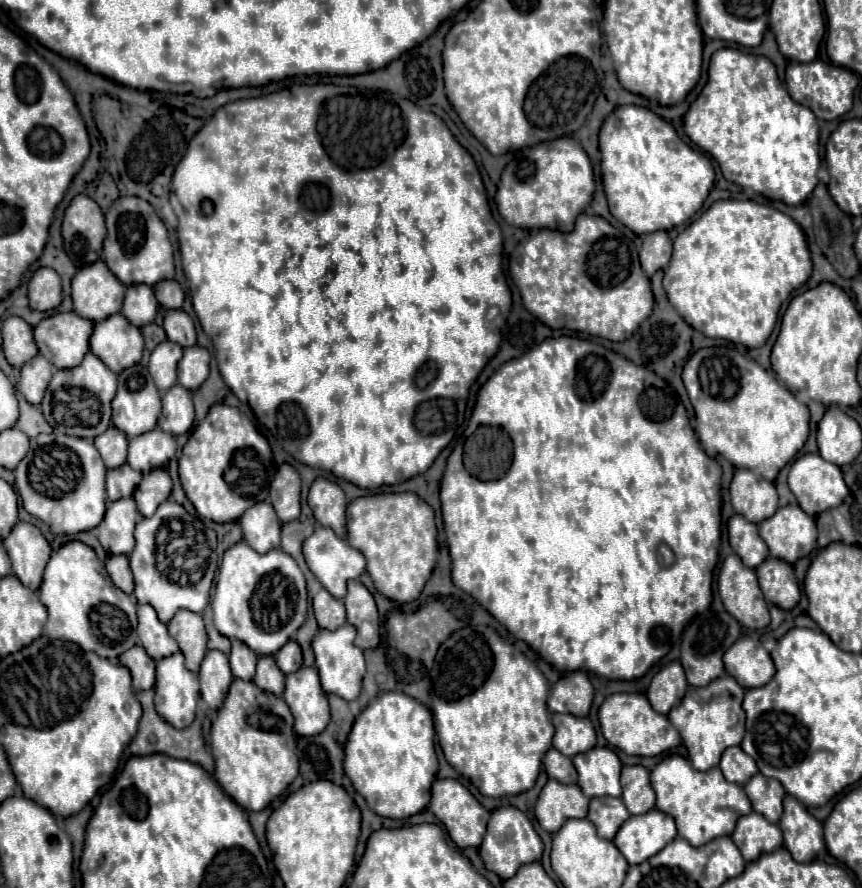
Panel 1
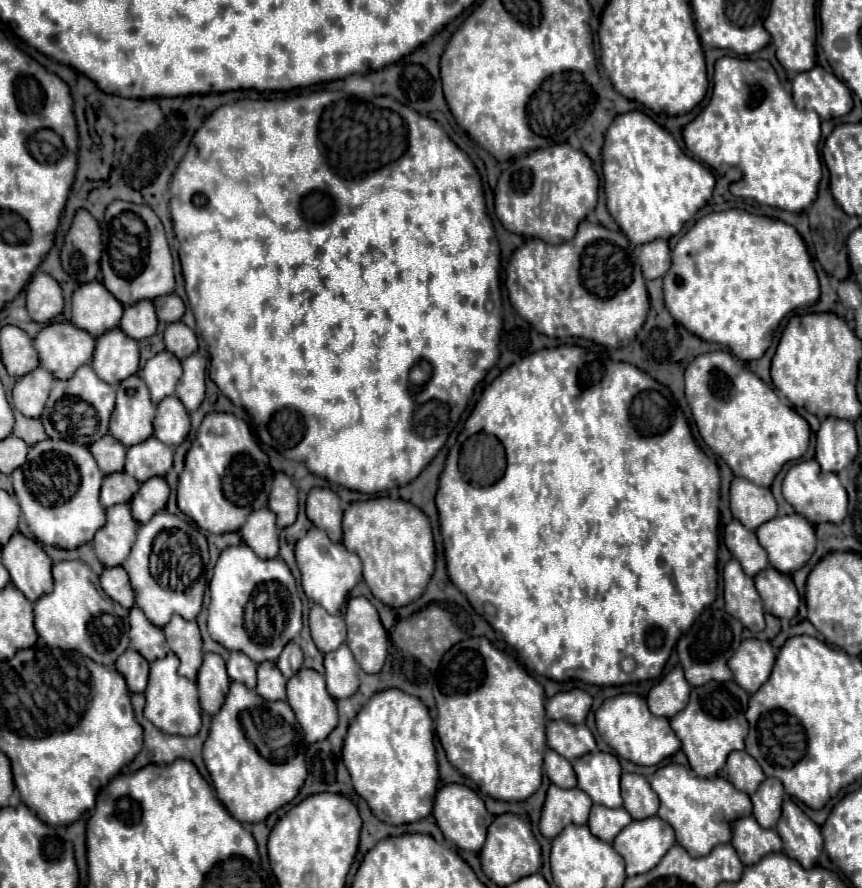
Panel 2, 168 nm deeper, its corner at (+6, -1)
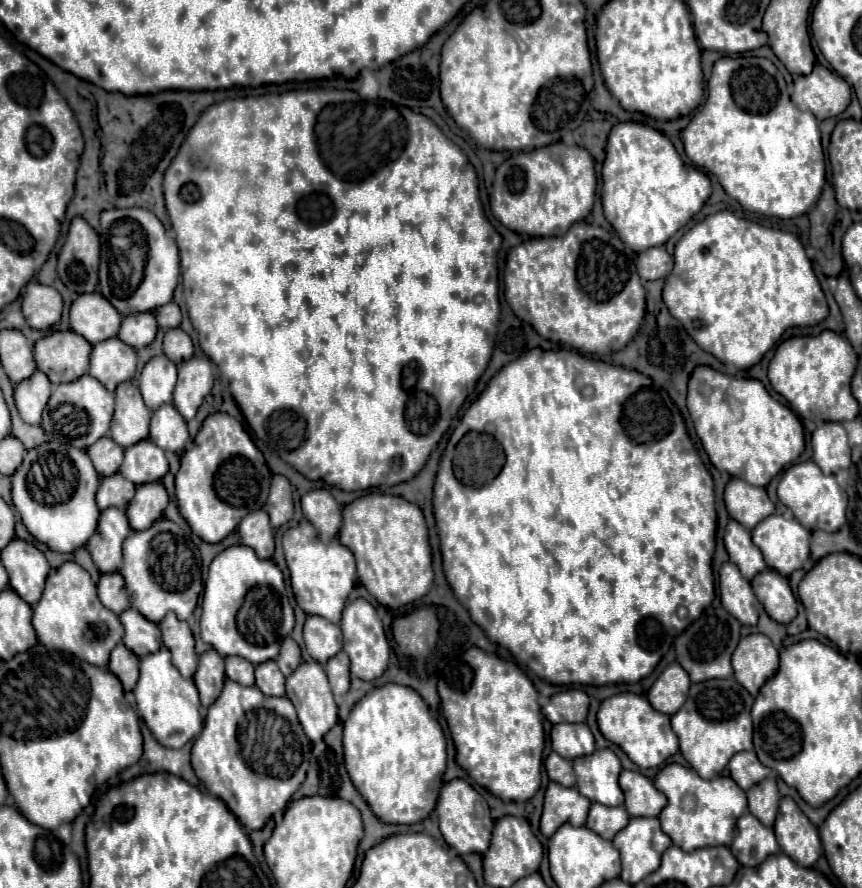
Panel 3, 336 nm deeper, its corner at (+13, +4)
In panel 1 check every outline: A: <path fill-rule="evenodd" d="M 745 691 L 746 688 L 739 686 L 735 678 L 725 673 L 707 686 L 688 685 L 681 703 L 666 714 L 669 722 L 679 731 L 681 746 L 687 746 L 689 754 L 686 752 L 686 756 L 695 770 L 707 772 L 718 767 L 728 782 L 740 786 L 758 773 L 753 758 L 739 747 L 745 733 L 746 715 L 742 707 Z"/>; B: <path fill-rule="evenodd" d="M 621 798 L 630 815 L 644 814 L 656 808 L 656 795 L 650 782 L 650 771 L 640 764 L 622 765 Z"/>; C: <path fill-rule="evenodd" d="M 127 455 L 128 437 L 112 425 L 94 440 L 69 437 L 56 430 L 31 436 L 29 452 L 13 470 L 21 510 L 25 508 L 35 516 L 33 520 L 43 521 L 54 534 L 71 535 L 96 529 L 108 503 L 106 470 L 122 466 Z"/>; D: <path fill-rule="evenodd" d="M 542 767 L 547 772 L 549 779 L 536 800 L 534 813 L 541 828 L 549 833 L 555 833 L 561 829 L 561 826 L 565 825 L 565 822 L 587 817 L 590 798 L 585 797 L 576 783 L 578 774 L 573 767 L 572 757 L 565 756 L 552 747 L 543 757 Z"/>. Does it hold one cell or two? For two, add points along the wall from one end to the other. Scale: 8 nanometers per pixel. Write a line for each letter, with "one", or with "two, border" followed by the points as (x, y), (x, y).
A: two, border (738, 745), (730, 745), (722, 752), (718, 766)
B: one
C: two, border (94, 440), (93, 445), (102, 462), (108, 468)
D: two, border (549, 779), (556, 779), (560, 783), (575, 783)

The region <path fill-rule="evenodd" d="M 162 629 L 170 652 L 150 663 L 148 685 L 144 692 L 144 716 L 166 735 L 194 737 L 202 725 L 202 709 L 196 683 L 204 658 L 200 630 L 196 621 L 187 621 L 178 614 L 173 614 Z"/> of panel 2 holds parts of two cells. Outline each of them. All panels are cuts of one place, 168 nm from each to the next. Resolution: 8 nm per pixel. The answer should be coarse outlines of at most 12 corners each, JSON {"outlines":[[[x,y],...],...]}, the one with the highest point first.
{"outlines":[[[173,614],[162,629],[179,675],[196,680],[204,658],[198,624]],[[173,652],[150,663],[144,716],[166,735],[202,725],[196,680]]]}

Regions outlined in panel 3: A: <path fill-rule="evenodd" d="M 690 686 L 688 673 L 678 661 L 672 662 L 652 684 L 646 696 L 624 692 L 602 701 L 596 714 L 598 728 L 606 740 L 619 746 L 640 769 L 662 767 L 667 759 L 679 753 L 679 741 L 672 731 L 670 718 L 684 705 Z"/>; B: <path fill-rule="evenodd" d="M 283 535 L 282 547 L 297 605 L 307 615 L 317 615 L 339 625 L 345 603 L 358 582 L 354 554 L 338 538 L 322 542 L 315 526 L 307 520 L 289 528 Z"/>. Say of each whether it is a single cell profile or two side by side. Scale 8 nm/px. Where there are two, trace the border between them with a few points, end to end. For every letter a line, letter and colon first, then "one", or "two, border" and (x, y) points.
A: two, border (646, 696), (647, 701), (657, 711), (670, 715)
B: one

